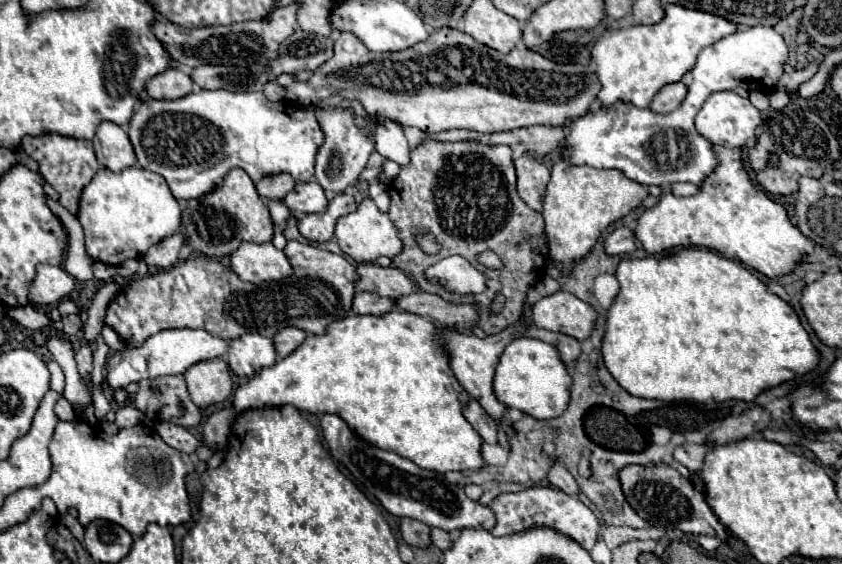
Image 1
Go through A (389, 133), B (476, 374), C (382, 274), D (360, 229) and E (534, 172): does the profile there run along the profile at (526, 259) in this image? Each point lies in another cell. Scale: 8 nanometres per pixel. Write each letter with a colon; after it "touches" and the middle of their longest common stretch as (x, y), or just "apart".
A: touches (409, 158)
B: touches (506, 327)
C: touches (408, 276)
D: touches (399, 234)
E: touches (518, 193)

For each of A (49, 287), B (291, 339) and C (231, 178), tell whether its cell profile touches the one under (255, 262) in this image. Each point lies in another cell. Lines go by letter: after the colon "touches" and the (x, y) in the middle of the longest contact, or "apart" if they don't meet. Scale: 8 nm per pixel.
A: apart
B: apart
C: touches (246, 241)

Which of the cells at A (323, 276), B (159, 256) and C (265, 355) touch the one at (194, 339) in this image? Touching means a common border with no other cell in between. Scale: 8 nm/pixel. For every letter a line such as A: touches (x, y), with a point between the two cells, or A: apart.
A: touches (179, 328)
B: apart
C: touches (227, 349)

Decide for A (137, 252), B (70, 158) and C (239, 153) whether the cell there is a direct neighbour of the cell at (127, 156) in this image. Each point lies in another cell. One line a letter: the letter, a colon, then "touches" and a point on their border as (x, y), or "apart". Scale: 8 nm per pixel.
A: touches (120, 171)
B: touches (95, 153)
C: touches (132, 146)

